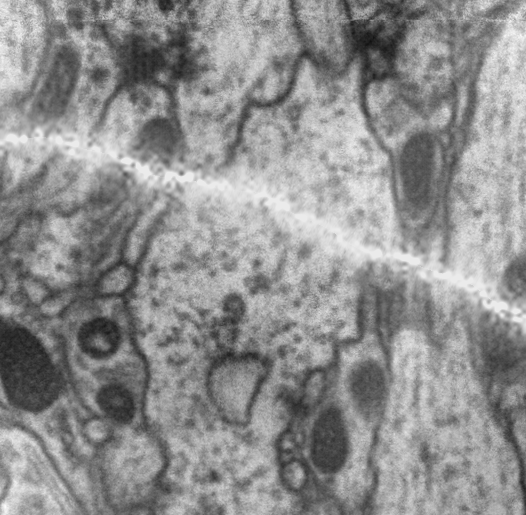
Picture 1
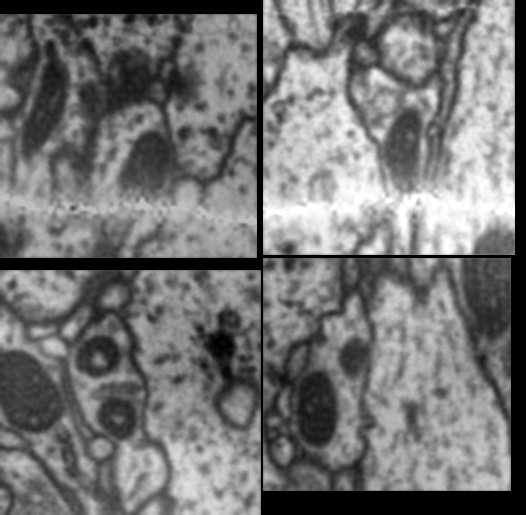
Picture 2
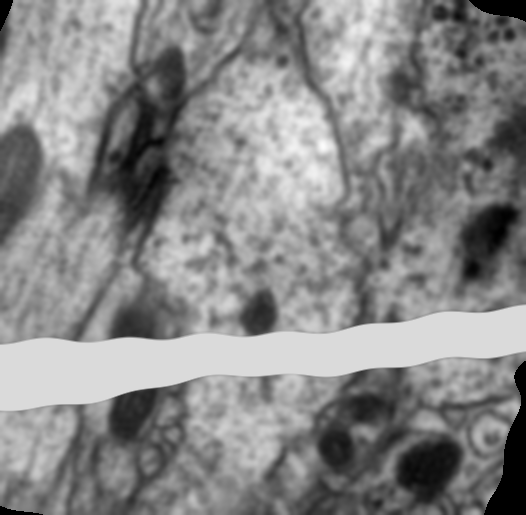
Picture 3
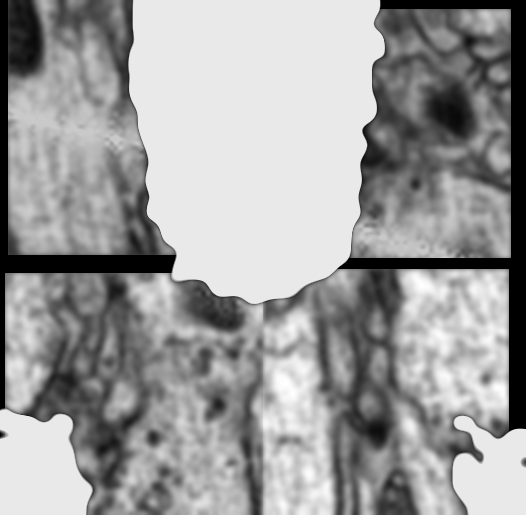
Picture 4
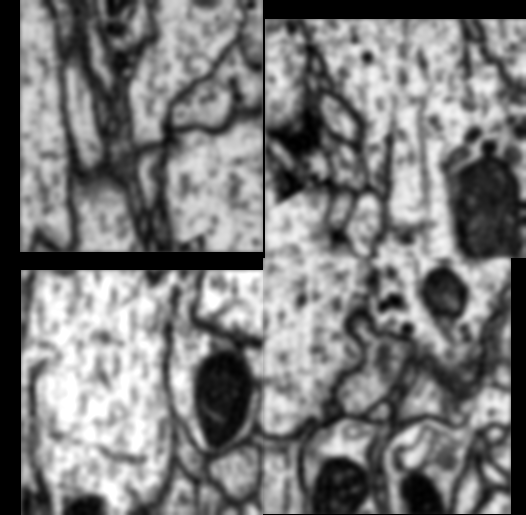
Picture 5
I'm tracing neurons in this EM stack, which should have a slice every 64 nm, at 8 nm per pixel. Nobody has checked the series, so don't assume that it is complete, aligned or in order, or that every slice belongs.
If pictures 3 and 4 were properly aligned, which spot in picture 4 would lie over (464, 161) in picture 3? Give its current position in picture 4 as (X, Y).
(181, 370)

